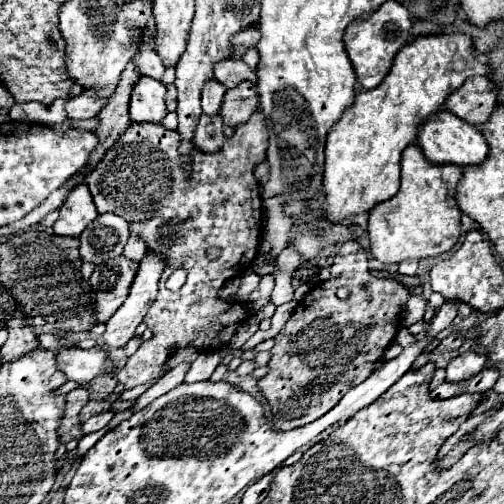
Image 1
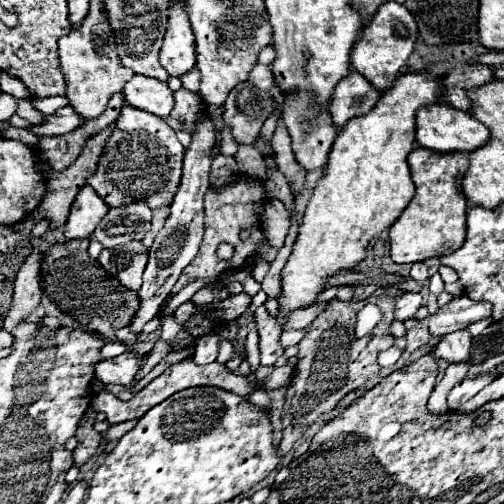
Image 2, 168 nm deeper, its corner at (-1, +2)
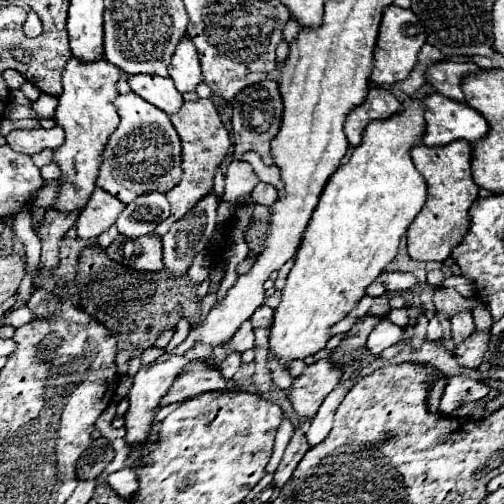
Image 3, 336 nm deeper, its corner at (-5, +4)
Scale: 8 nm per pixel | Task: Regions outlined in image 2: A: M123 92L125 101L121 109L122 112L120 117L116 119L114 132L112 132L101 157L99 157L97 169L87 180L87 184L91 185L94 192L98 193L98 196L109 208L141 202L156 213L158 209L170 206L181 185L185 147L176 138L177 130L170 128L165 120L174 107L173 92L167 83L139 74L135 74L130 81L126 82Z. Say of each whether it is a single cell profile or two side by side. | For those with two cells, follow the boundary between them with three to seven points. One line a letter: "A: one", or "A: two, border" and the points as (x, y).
A: two, border (124, 103), (141, 110), (146, 110), (164, 119)

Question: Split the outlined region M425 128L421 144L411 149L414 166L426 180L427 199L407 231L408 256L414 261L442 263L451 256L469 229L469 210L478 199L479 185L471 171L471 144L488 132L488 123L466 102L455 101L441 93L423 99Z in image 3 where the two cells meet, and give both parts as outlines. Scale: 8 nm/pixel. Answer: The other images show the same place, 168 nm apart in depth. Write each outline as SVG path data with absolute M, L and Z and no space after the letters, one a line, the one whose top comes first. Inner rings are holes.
M441 93L423 99L425 128L421 144L440 147L457 141L470 144L488 132L488 123L466 102L455 101Z
M457 141L440 147L416 144L411 149L414 166L426 180L427 199L419 215L407 231L408 256L414 261L442 263L451 256L469 229L469 210L478 199L479 185L471 171L472 147L469 142Z

